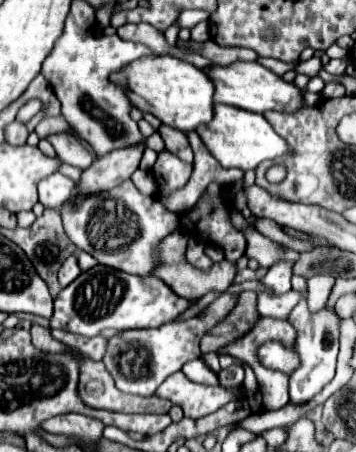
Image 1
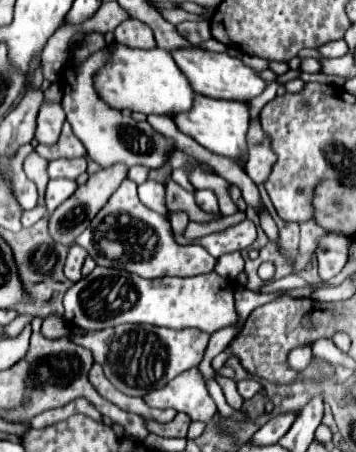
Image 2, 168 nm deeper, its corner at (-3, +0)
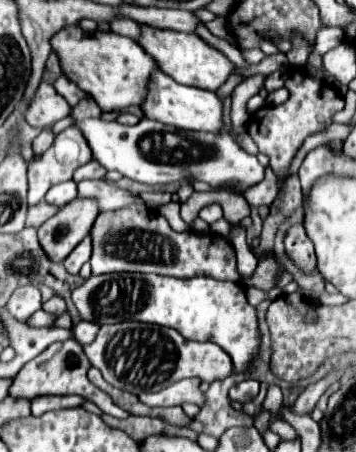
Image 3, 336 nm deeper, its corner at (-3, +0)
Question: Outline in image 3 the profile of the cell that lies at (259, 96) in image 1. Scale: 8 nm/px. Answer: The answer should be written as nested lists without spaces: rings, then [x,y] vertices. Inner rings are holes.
[[[139,25],[139,27],[143,29],[143,41],[137,43],[143,47],[143,51],[147,51],[147,55],[151,55],[159,71],[167,73],[181,85],[193,85],[199,89],[215,91],[227,81],[227,77],[233,71],[231,61],[227,61],[227,57],[221,51],[211,47],[195,33],[175,33],[169,29],[151,29],[147,25]]]

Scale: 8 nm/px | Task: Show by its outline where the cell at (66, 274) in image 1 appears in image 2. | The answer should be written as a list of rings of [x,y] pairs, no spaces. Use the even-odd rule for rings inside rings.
[[[71,245],[69,247],[69,255],[67,255],[67,263],[65,263],[65,277],[73,283],[77,283],[81,279],[81,265],[87,257],[87,251],[79,245]]]

